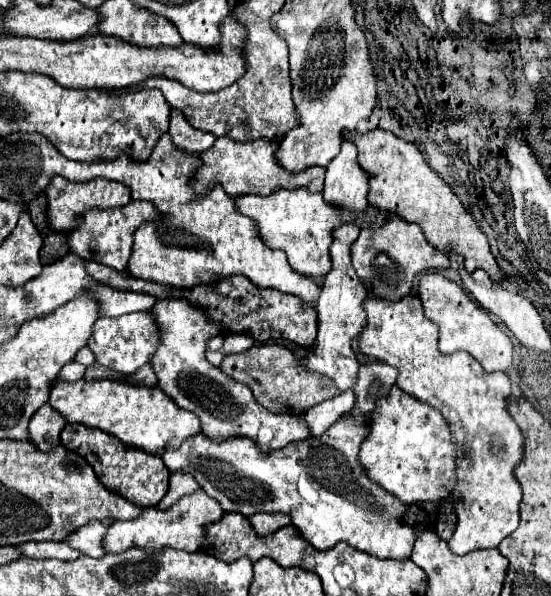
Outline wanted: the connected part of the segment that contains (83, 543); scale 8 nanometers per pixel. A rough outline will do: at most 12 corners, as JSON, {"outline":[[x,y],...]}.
{"outline":[[106,522],[78,528],[68,544],[82,554],[102,558]]}

